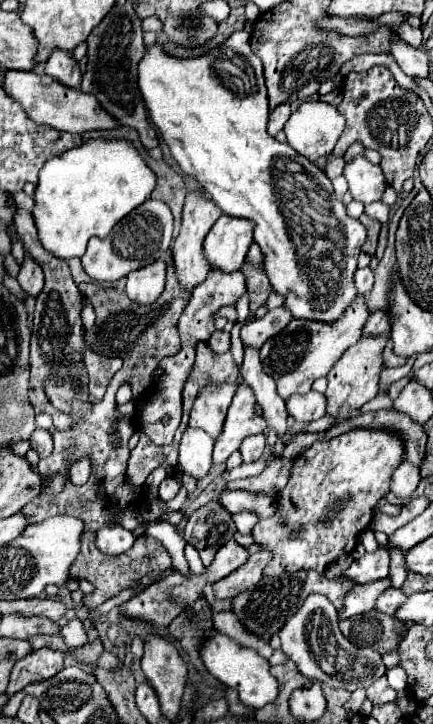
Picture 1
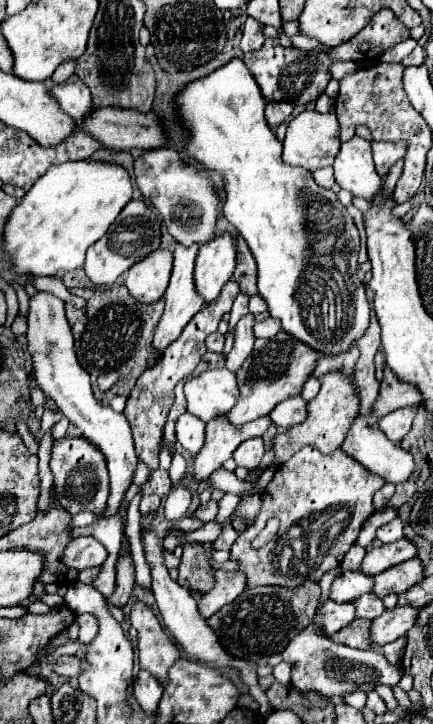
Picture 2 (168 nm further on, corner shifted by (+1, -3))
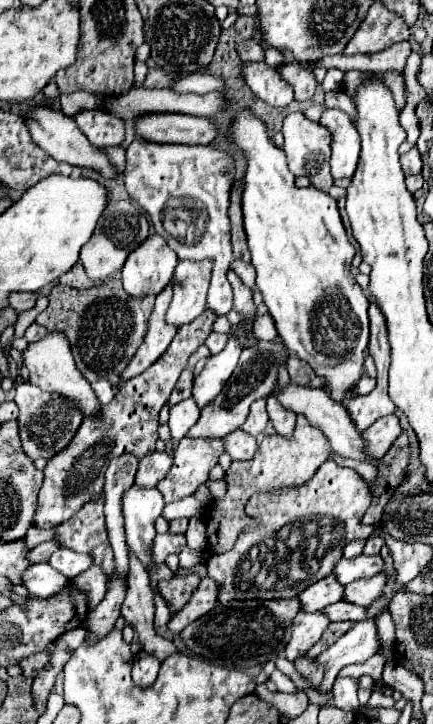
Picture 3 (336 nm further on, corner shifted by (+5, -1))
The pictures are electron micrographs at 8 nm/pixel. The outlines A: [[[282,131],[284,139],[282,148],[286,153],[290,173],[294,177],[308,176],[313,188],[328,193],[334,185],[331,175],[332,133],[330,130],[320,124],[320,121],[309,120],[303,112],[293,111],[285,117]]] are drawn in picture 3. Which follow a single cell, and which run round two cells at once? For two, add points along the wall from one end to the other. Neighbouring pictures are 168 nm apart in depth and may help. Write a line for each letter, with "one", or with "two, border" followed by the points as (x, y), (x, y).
A: one

